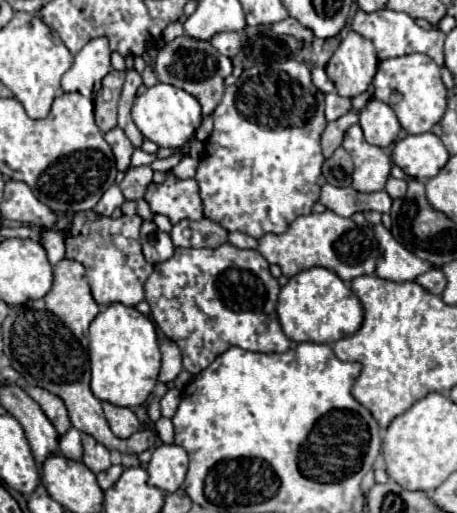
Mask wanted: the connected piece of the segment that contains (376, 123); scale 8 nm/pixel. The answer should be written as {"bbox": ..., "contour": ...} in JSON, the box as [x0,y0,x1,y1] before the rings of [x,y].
{"bbox":[360,99,400,147],"contour":[[[370,99],[368,105],[360,111],[360,127],[366,141],[376,147],[388,147],[400,133],[400,123],[394,111],[378,99]]]}

